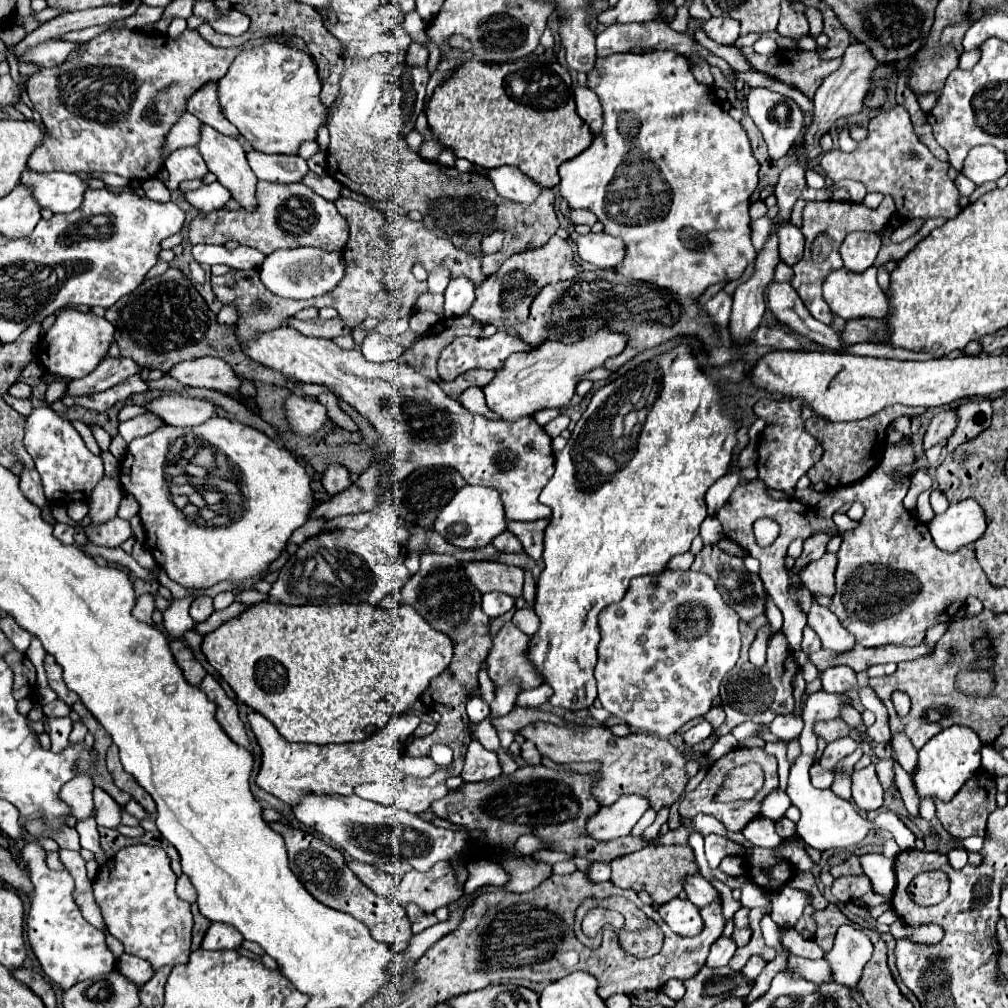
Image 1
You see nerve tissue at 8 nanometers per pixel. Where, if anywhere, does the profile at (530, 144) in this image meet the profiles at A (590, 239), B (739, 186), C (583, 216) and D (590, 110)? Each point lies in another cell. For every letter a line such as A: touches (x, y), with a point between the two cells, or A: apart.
A: apart
B: touches (571, 159)
C: apart
D: touches (580, 116)

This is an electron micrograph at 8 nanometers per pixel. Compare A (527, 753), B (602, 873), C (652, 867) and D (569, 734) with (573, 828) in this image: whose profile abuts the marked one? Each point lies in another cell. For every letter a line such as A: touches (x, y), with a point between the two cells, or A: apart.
A: touches (533, 764)
B: touches (602, 861)
C: touches (629, 853)
D: touches (592, 792)

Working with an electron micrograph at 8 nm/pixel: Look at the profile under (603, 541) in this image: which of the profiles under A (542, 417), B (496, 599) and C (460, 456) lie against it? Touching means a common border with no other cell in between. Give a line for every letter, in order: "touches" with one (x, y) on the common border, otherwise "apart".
A: apart
B: apart
C: touches (544, 487)

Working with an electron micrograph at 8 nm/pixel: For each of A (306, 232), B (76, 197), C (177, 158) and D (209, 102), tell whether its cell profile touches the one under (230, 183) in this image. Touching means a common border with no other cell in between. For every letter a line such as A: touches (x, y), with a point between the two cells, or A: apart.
A: touches (255, 198)
B: apart
C: touches (202, 158)
D: touches (220, 132)

